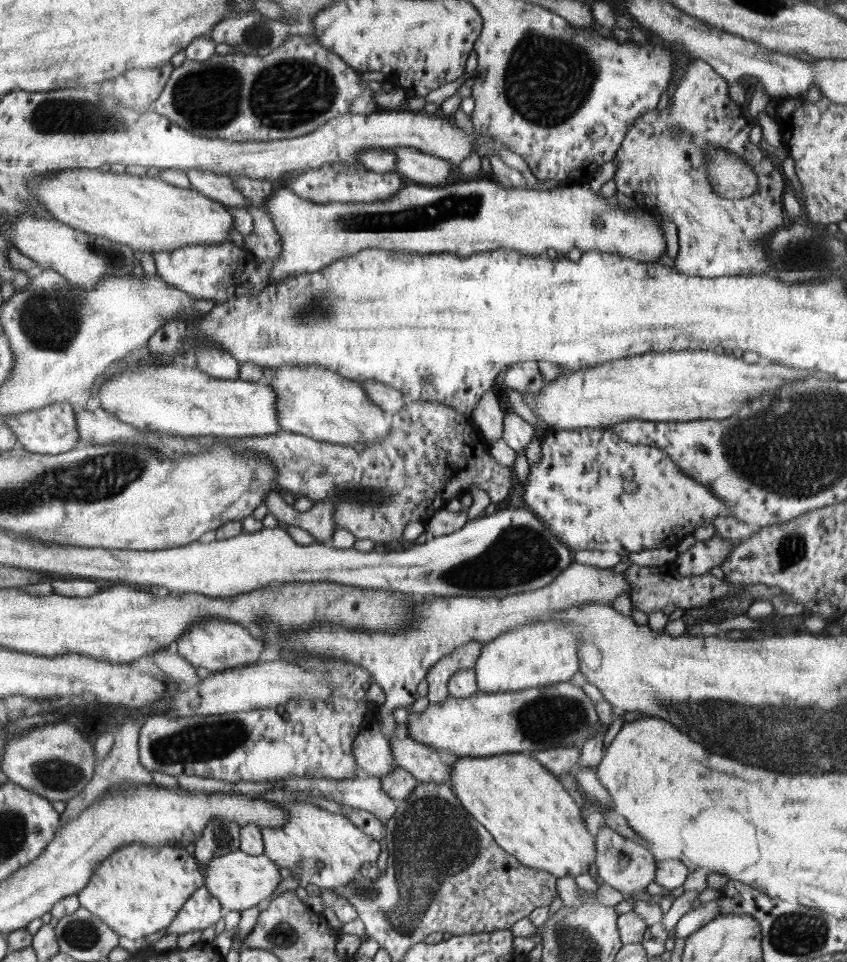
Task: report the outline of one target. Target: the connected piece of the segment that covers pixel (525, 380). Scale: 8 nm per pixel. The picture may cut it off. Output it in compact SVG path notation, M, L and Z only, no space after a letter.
M527 361L506 367L503 388L513 389L519 393L537 394L537 392L542 391L544 382L542 374L538 370L538 363Z

